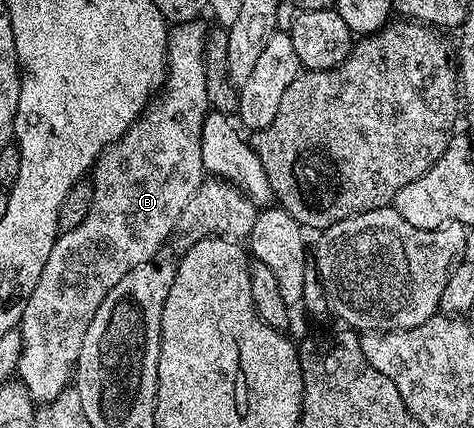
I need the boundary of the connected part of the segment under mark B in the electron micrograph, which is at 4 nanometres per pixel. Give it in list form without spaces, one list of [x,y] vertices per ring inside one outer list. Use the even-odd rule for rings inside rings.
[[[192,19],[176,24],[170,30],[165,81],[161,90],[152,96],[149,106],[131,125],[131,129],[127,129],[119,141],[102,149],[91,172],[91,210],[87,217],[83,217],[83,225],[58,234],[51,249],[51,257],[47,257],[47,265],[43,265],[39,285],[35,285],[35,293],[31,293],[19,324],[21,356],[17,375],[21,383],[27,385],[27,393],[33,398],[34,404],[50,403],[70,386],[79,349],[83,349],[83,336],[87,334],[87,325],[91,325],[91,317],[95,317],[95,309],[103,305],[103,297],[107,297],[107,293],[111,293],[111,289],[115,289],[115,285],[119,285],[119,281],[123,281],[123,277],[127,277],[135,265],[152,263],[158,258],[160,251],[157,250],[170,242],[177,228],[183,205],[195,197],[195,189],[199,189],[199,185],[207,178],[201,138],[205,116],[211,108],[207,97],[205,68],[207,27],[203,24],[201,19]]]

